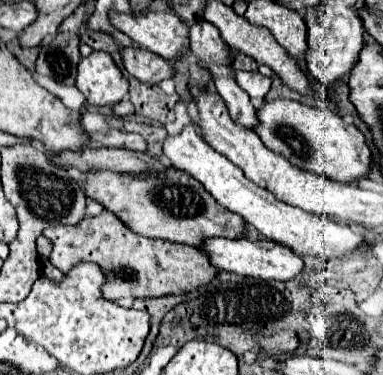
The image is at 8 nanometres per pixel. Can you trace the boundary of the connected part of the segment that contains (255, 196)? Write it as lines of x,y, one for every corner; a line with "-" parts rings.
186,125
180,135
172,135
164,143
164,155
170,159
170,163
198,179
204,189
226,209
238,213
248,225
258,229
266,239
284,243
292,247
298,255
318,255
322,259
338,259
362,245
362,235
358,235
352,227
348,225
338,225
326,217
306,213
298,207
292,207
288,203
278,201
272,193
266,189
258,187
246,175
242,173
240,167
236,167
232,161
228,161
224,155
216,153
208,143
196,135
194,125

